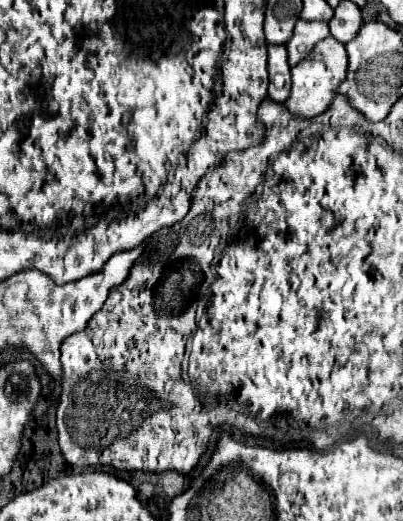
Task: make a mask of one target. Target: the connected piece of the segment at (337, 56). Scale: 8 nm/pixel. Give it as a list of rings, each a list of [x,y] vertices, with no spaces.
[[[332,36],[318,42],[318,46],[314,46],[312,54],[308,58],[304,58],[298,66],[292,68],[292,94],[286,100],[286,104],[290,106],[290,112],[294,112],[298,116],[308,116],[308,118],[326,112],[330,108],[332,100],[336,98],[340,84],[346,80],[346,72],[348,72],[346,44],[338,42]]]

